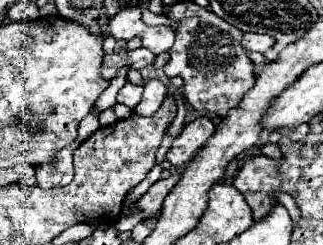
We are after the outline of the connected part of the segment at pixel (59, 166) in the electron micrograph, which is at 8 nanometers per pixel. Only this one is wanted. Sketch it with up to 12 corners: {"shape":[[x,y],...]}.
{"shape":[[79,141],[61,149],[53,163],[35,171],[39,187],[71,183],[73,151]]}

